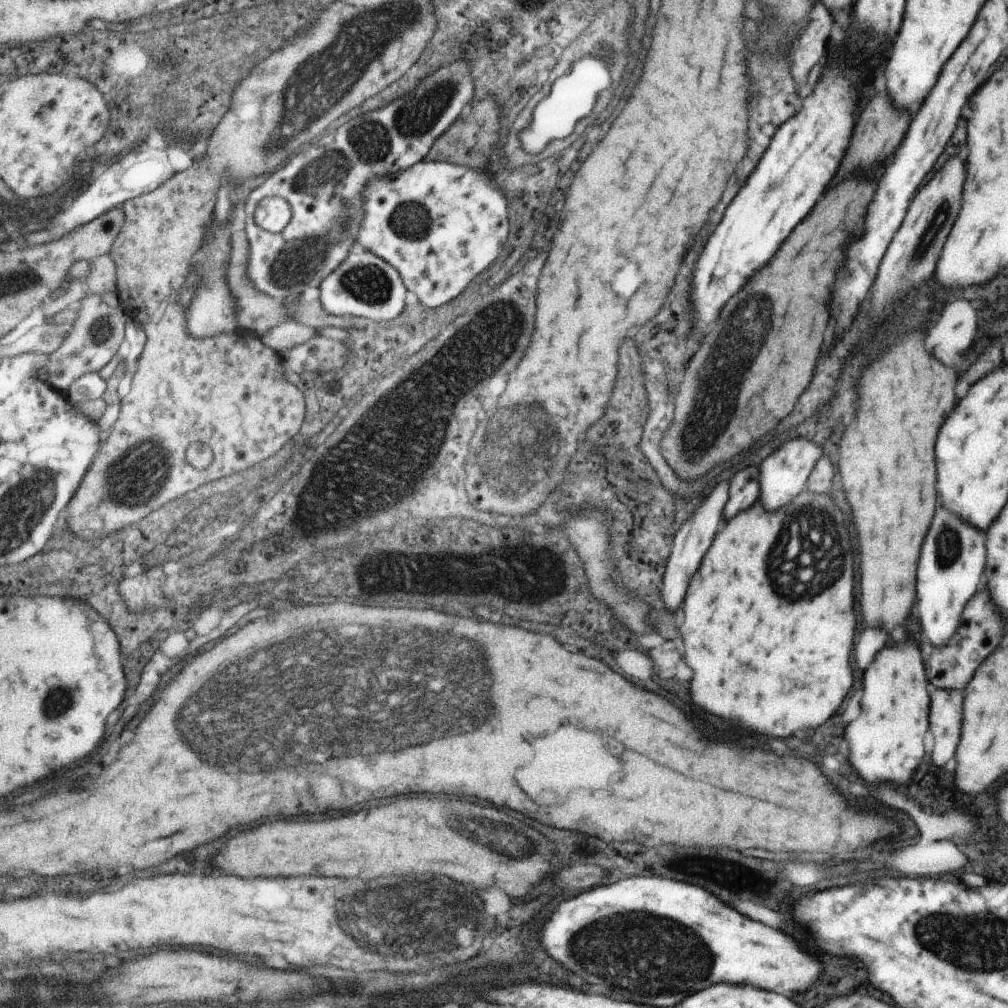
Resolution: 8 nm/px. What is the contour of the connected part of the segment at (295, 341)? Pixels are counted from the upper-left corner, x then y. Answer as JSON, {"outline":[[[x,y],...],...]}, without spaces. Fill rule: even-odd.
{"outline":[[[288,320],[288,322],[280,324],[280,326],[274,326],[268,334],[261,336],[261,339],[266,344],[266,347],[281,354],[286,349],[318,337],[319,330],[312,328],[312,326],[300,324],[295,320]]]}

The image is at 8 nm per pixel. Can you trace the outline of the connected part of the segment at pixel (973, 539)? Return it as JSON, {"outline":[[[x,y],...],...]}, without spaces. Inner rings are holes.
{"outline":[[[940,506],[934,514],[934,526],[926,534],[922,570],[918,570],[918,620],[934,646],[945,645],[956,632],[966,603],[978,592],[984,568],[986,534]]]}

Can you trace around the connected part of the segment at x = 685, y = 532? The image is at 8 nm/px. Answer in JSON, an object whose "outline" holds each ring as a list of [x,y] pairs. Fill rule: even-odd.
{"outline":[[[721,481],[713,488],[712,492],[707,497],[702,499],[702,502],[692,511],[692,515],[684,524],[676,531],[672,550],[666,566],[662,569],[664,576],[664,586],[662,589],[662,598],[669,609],[674,610],[678,605],[682,604],[685,597],[689,580],[692,575],[698,570],[701,558],[704,556],[708,546],[714,540],[714,534],[720,526],[723,510],[726,506],[726,500],[729,498],[730,481]]]}

